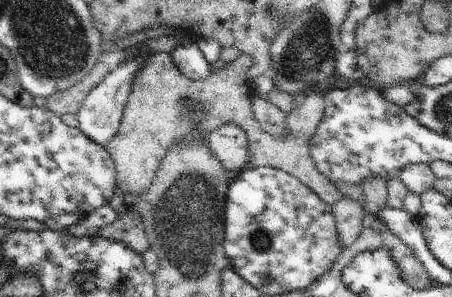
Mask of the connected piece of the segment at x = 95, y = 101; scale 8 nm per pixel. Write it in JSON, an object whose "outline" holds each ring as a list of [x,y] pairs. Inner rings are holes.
{"outline":[[[141,50],[130,58],[125,58],[115,70],[110,71],[103,81],[83,100],[82,106],[77,113],[79,129],[92,139],[99,142],[101,146],[106,146],[109,140],[119,129],[122,115],[128,100],[128,95],[133,89],[133,84],[146,65],[148,57],[151,55],[148,50]]]}

